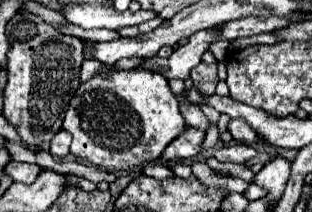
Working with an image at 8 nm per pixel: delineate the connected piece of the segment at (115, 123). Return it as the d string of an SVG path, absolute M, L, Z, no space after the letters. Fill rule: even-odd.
M101 66L99 74L83 82L73 94L63 130L73 136L73 156L103 170L127 170L157 160L169 142L185 130L185 122L165 76L145 68L111 70L111 66Z

